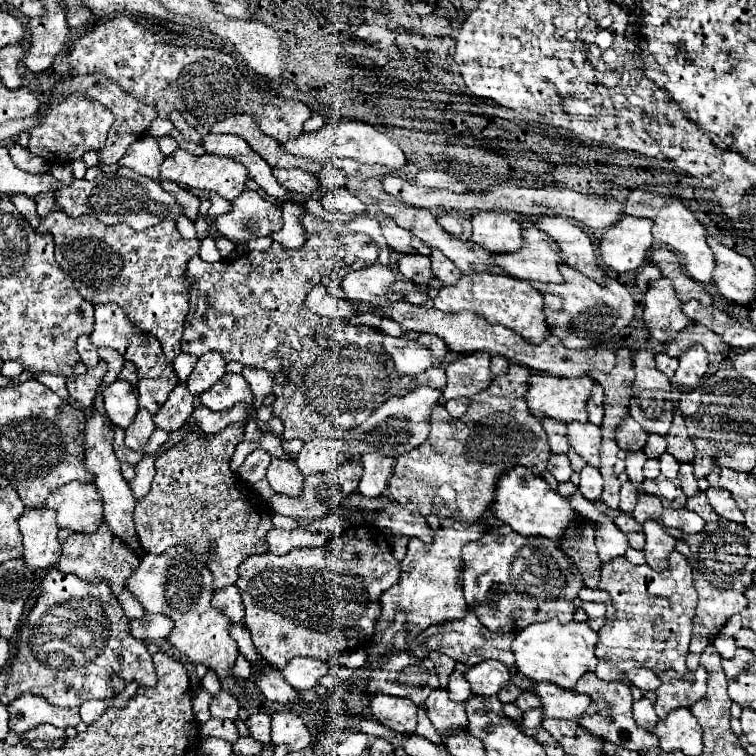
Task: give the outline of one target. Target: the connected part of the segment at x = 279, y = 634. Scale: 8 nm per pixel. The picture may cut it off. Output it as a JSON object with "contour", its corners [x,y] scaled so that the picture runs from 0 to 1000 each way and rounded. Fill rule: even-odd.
{"contour":[[[467,696],[454,709],[438,712],[425,725],[393,725],[377,735],[358,730],[329,735],[316,749],[313,778],[324,802],[321,823],[332,836],[340,862],[372,886],[393,868],[433,873],[448,860],[485,852],[496,831],[496,817],[501,815],[501,788],[525,770],[528,743],[520,738],[512,712],[491,696]]]}

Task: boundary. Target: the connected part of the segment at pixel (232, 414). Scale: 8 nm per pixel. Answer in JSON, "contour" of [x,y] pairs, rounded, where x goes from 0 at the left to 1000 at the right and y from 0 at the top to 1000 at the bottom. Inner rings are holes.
{"contour":[[[319,534],[295,545],[282,545],[282,542],[274,542],[271,537],[261,537],[250,558],[253,563],[263,563],[263,569],[269,569],[271,574],[290,574],[295,566],[300,566],[308,558],[327,558],[327,548]]]}

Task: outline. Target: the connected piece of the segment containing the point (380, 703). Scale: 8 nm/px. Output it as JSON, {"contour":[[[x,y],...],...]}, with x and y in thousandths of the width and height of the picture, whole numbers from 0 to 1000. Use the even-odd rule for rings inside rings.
{"contour":[[[512,918],[493,921],[491,947],[528,971],[549,971],[552,934],[541,923],[525,923]]]}

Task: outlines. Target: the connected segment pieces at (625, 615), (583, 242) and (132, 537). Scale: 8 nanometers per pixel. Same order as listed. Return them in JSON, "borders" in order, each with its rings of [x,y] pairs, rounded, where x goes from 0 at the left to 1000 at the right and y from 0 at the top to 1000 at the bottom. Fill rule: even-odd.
{"borders":[[[[890,730],[888,735],[888,749],[880,757],[861,754],[856,746],[840,749],[829,738],[813,738],[795,751],[795,770],[792,780],[803,780],[811,804],[813,804],[813,820],[800,823],[800,828],[792,833],[792,854],[790,854],[790,870],[811,876],[821,889],[832,889],[835,884],[861,884],[869,889],[877,886],[896,886],[898,892],[909,889],[906,870],[911,862],[911,849],[914,849],[914,820],[919,815],[919,802],[922,802],[922,780],[917,772],[917,759],[914,749],[903,738],[903,733]]],[[[726,286],[697,288],[697,294],[702,294],[737,320],[739,339],[750,352],[792,376],[798,373],[798,368],[803,368],[803,362],[787,349],[784,333],[790,333],[790,328],[782,320],[782,312],[766,304],[766,299],[761,299],[750,288],[726,288]]],[[[126,542],[115,550],[112,558],[112,622],[120,624],[126,630],[126,643],[134,653],[136,669],[139,669],[139,690],[144,696],[144,701],[160,712],[171,725],[184,728],[184,714],[181,714],[181,704],[176,696],[176,675],[179,675],[179,661],[173,653],[171,640],[163,635],[160,630],[160,611],[155,608],[152,598],[149,598],[149,574],[147,574],[147,558],[144,553]]]]}

